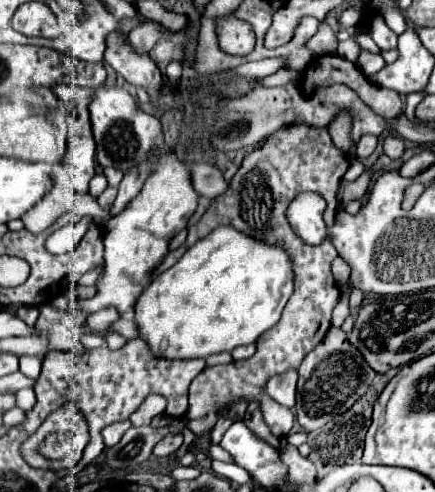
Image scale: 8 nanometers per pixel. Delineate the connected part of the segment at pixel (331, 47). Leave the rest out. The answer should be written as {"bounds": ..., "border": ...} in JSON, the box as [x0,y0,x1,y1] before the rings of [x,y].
{"bounds":[307,23,337,55],"border":[[[321,23],[317,33],[307,41],[307,47],[315,53],[315,55],[325,55],[325,53],[335,53],[337,51],[337,33],[327,25]]]}

